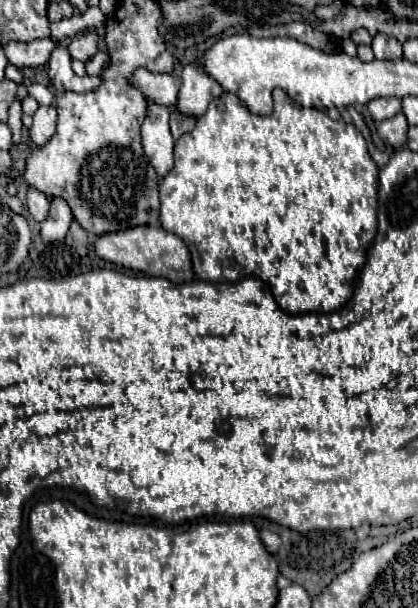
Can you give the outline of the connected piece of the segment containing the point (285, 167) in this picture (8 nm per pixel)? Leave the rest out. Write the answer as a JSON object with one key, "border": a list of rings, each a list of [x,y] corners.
{"border":[[[284,90],[274,92],[274,112],[270,116],[252,114],[236,94],[222,94],[214,98],[204,116],[198,118],[196,128],[188,134],[182,134],[174,146],[174,170],[160,180],[160,224],[164,230],[176,234],[184,240],[186,246],[192,246],[200,254],[200,280],[206,282],[234,282],[240,278],[260,278],[264,280],[278,306],[288,314],[308,314],[308,312],[336,312],[348,304],[354,294],[358,274],[366,262],[366,250],[376,236],[378,220],[378,168],[368,154],[366,140],[362,134],[344,120],[330,120],[324,112],[314,108],[302,108],[292,102]]]}

